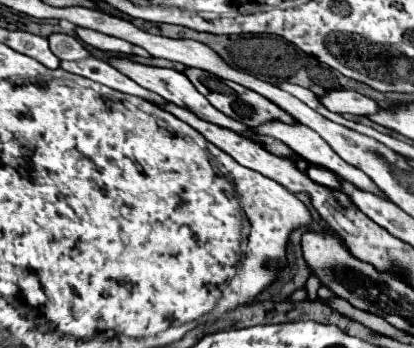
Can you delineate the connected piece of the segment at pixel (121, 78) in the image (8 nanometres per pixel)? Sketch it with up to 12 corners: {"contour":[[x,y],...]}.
{"contour":[[98,58],[62,62],[66,72],[124,94],[166,104]]}

